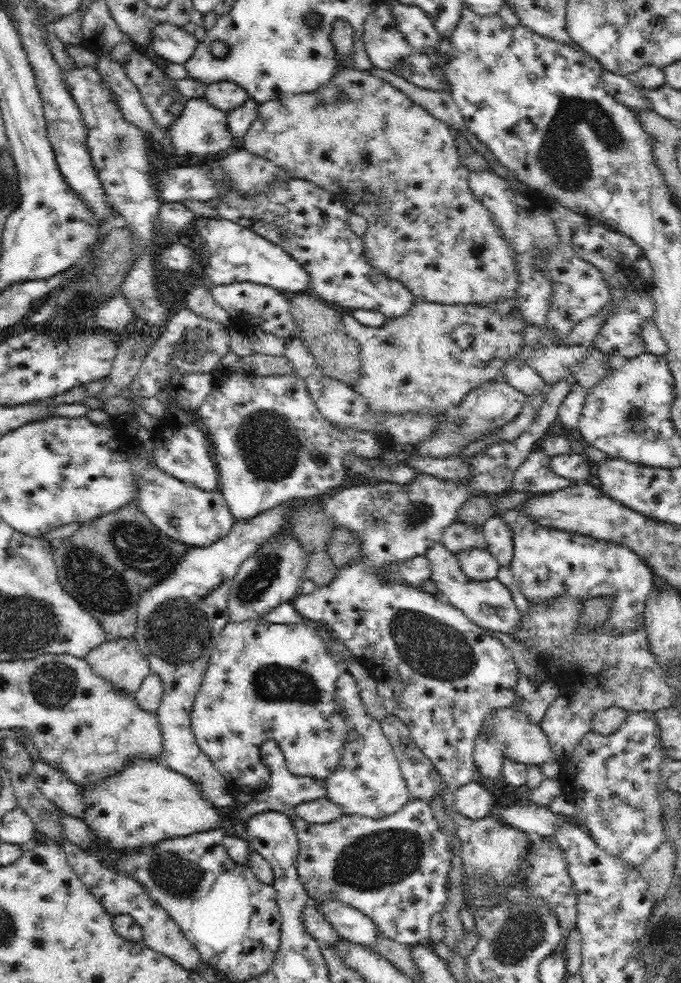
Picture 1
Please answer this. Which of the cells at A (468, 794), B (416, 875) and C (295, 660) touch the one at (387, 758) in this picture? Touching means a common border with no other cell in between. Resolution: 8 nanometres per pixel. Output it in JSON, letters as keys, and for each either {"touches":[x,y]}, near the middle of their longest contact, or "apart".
{"A":"apart","B":{"touches":[375,817]},"C":{"touches":[345,723]}}

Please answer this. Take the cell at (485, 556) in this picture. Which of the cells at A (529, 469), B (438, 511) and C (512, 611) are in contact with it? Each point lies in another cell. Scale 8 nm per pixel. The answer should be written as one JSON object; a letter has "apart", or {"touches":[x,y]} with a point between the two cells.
{"A":"apart","B":"apart","C":{"touches":[470,577]}}

